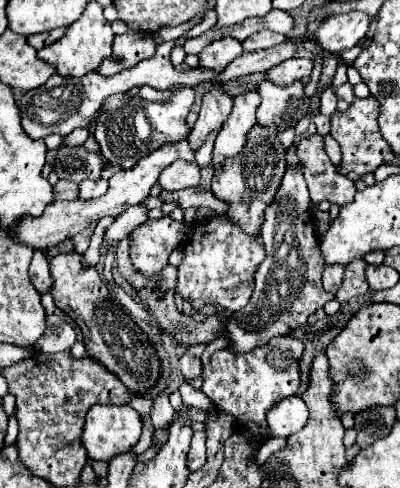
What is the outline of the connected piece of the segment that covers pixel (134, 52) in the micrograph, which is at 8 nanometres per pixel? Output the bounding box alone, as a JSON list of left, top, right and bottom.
[100,29,156,75]

